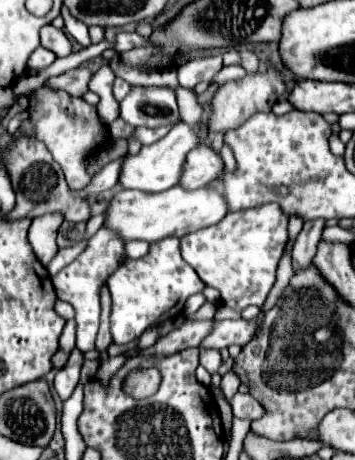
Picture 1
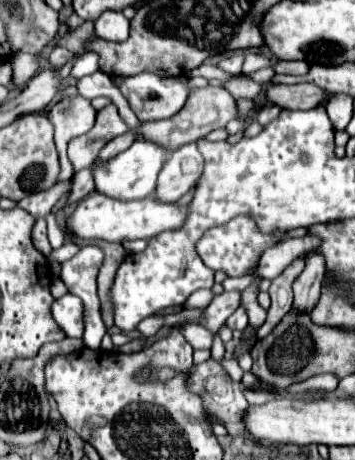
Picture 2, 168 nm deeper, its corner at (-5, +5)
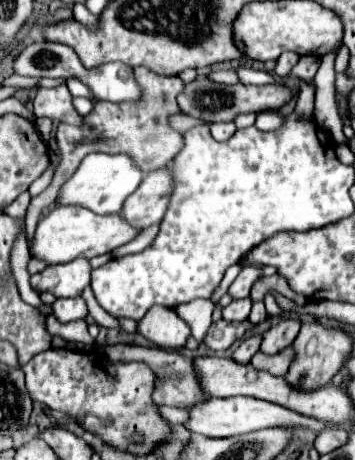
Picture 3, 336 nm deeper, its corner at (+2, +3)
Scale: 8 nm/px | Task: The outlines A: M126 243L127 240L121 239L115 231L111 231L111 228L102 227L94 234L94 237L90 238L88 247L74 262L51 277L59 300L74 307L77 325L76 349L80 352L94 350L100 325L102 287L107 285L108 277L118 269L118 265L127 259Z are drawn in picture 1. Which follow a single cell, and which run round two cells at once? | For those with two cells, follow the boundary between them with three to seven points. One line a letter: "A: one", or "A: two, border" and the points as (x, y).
A: one

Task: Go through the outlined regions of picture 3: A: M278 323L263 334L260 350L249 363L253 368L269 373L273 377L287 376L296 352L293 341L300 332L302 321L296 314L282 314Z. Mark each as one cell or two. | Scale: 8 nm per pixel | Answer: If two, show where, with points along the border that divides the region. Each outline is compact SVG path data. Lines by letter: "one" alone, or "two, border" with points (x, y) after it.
A: two, border (292, 344), (290, 343), (277, 352), (272, 353), (260, 350)

